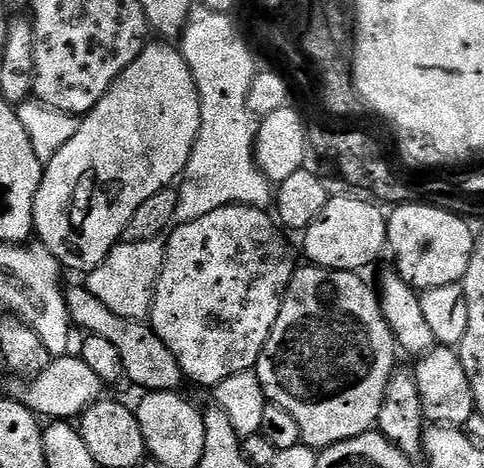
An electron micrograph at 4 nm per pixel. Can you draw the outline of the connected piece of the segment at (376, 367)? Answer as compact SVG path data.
M314 266L306 267L300 267L296 271L295 277L289 282L287 291L283 293L283 301L281 302L281 310L277 314L277 322L273 322L273 330L261 350L259 362L255 365L253 371L259 377L263 387L263 395L267 397L268 401L274 407L281 408L292 416L293 422L299 427L302 443L316 450L322 450L333 446L337 442L345 442L349 438L357 438L357 434L365 434L376 427L391 376L397 370L397 364L395 364L397 345L395 335L391 333L391 327L383 313L380 293L376 289L374 292L362 280L362 275L359 272L342 272L332 268L317 268Z

